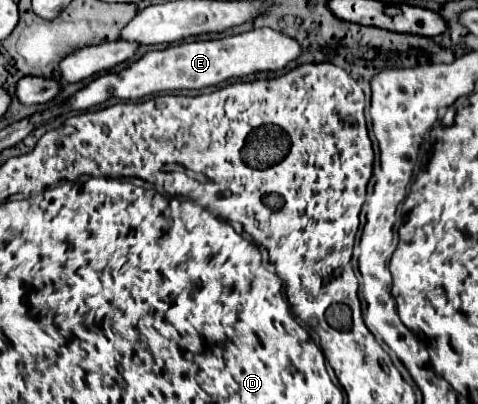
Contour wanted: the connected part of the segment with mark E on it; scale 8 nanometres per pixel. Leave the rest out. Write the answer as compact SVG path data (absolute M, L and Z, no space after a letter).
M255 28L237 36L227 36L221 40L205 40L170 45L165 50L151 50L129 68L117 72L107 72L97 76L85 88L81 88L69 102L69 110L89 110L95 104L109 100L109 94L119 100L139 100L157 92L173 90L203 90L207 86L221 84L229 78L241 78L263 70L281 70L291 60L301 54L297 42L271 28Z

